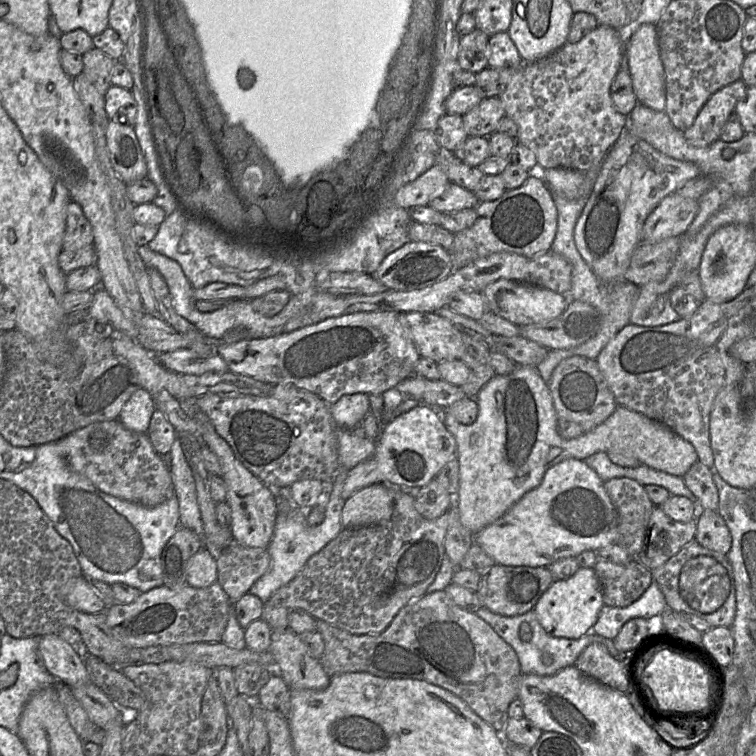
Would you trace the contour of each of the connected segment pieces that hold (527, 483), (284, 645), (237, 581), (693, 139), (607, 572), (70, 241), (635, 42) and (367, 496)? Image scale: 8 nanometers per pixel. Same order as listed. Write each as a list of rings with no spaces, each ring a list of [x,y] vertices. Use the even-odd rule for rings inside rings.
[[[517,365],[507,375],[496,374],[476,396],[478,417],[471,425],[459,423],[445,409],[438,409],[440,419],[457,443],[459,462],[459,490],[456,504],[464,527],[474,535],[504,515],[526,493],[536,488],[545,472],[566,459],[585,460],[597,452],[615,452],[633,457],[641,465],[683,477],[698,461],[693,445],[666,425],[643,414],[618,406],[615,411],[593,430],[578,438],[564,439],[558,433],[558,422],[549,385],[540,376],[536,367]]]
[[[271,630],[271,646],[277,671],[291,689],[322,691],[331,677],[321,662],[313,658],[292,630]]]
[[[233,540],[217,558],[217,582],[231,600],[238,601],[269,568],[267,549],[246,547]]]
[[[739,79],[710,96],[698,112],[693,124],[683,131],[689,144],[707,147],[720,138],[723,127],[735,106],[747,91],[747,86]]]
[[[637,559],[625,565],[597,560],[593,569],[601,583],[604,605],[610,607],[631,605],[653,581],[651,570]]]
[[[70,201],[66,208],[66,229],[62,250],[78,250],[93,244],[93,229],[83,213],[82,207]]]
[[[642,24],[626,46],[628,71],[638,103],[664,111],[665,75],[655,24]]]
[[[375,483],[355,492],[346,499],[342,510],[343,529],[371,526],[389,520],[394,510],[394,488]]]

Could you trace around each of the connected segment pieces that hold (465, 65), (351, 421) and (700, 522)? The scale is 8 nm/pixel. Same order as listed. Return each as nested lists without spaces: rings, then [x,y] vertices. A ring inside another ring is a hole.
[[[479,28],[461,37],[458,63],[461,69],[474,73],[488,67],[489,36]]]
[[[365,393],[344,395],[331,407],[333,421],[339,429],[354,429],[369,412],[370,399]]]
[[[704,510],[696,520],[695,540],[703,547],[727,555],[732,538],[724,519],[714,510]]]

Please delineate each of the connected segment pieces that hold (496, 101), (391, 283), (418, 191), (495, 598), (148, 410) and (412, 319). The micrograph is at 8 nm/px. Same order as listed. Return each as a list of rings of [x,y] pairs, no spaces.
[[[499,97],[483,98],[479,104],[462,115],[464,129],[468,136],[489,137],[496,131],[500,120],[505,115]]]
[[[408,241],[387,255],[371,275],[387,289],[415,290],[443,280],[453,270],[450,253],[441,246],[422,241]]]
[[[435,164],[414,181],[399,188],[393,195],[393,202],[406,209],[427,206],[444,192],[449,183],[445,171]]]
[[[495,564],[481,577],[481,583],[476,593],[482,606],[503,616],[518,616],[533,610],[539,598],[554,582],[548,567]]]
[[[139,388],[124,404],[118,419],[126,428],[144,433],[148,430],[155,410],[154,397],[148,391]]]
[[[406,312],[404,322],[421,357],[442,361],[461,359],[462,332],[438,312]]]

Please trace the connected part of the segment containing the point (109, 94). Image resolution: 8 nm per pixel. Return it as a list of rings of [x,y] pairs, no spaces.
[[[111,85],[104,96],[104,100],[109,121],[134,127],[137,107],[130,90]]]

